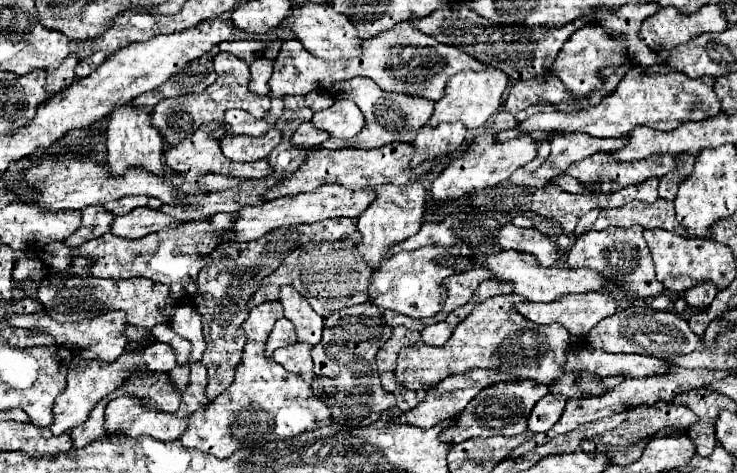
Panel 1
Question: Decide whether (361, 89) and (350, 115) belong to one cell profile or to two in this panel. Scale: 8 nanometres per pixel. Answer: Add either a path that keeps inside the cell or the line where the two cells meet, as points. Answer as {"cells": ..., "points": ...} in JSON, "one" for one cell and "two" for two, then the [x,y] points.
{"cells":"two","points":[[335,99],[351,100],[362,111],[363,117],[365,118],[365,124],[361,132],[354,138],[354,140],[348,141]]}

